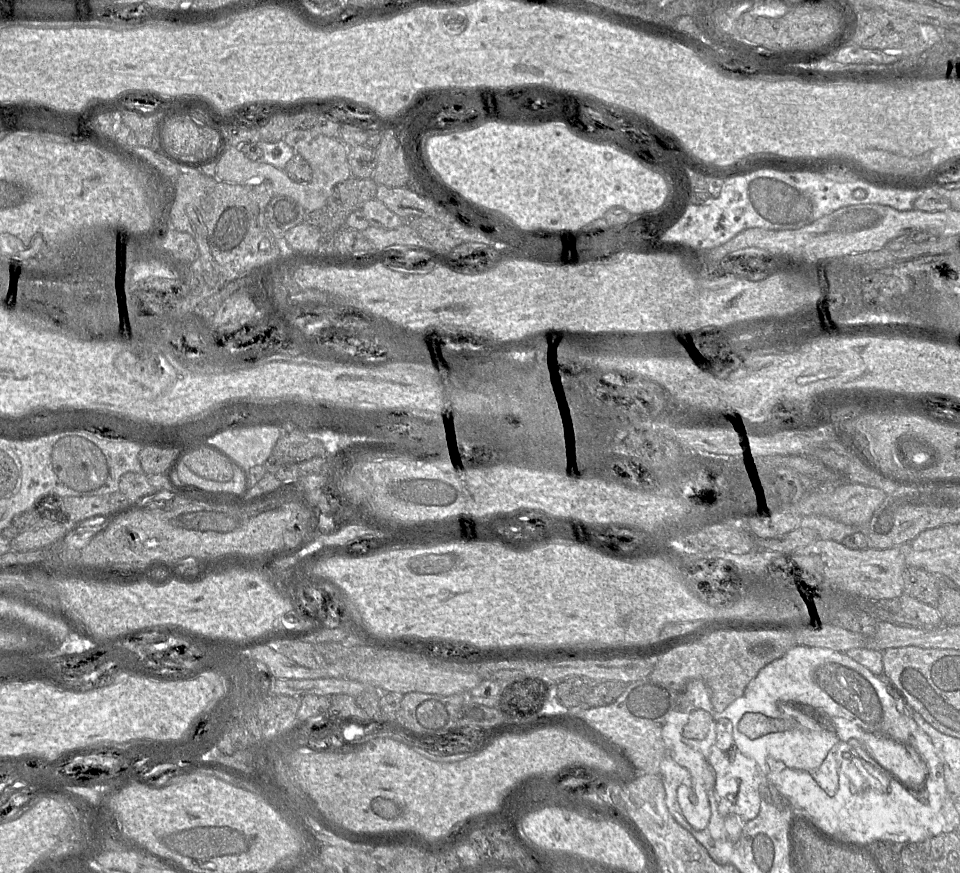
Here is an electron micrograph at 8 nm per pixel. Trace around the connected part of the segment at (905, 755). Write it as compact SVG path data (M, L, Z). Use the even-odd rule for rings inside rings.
M832 718L830 721L829 719L825 719L824 724L822 723L822 727L825 729L833 729L838 738L842 741L847 742L851 738L856 739L865 746L870 757L872 757L883 769L899 780L904 786L915 791L923 789L927 777L927 767L920 759L917 752L911 747L892 739L876 737L869 732L863 731L856 724L851 723L848 720Z

